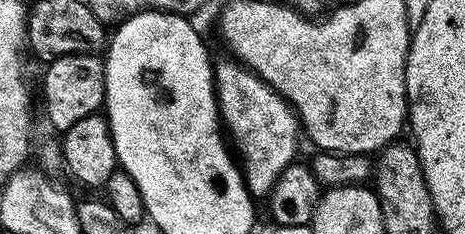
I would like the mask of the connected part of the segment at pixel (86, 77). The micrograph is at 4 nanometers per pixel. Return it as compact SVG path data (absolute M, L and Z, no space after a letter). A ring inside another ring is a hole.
M90 53L87 55L68 55L67 57L59 57L55 61L51 61L44 68L45 76L41 79L41 99L39 95L39 103L45 106L45 119L50 123L51 126L57 130L57 133L63 133L67 129L71 129L71 125L75 125L75 121L83 121L83 117L91 117L92 115L98 114L104 108L105 105L105 61L100 54Z

